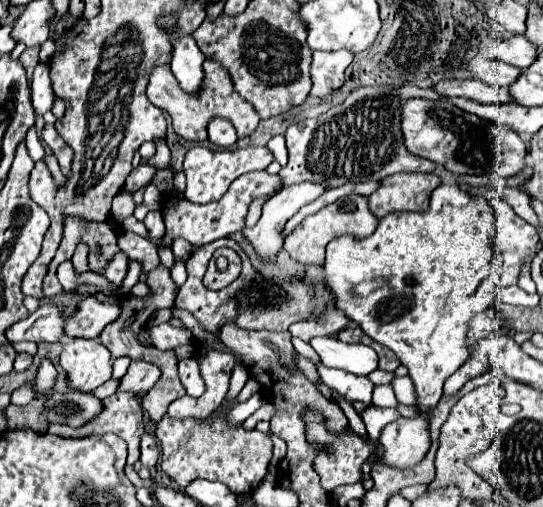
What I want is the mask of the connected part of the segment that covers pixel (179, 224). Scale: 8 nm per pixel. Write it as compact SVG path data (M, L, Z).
M266 171L246 173L246 175L238 177L230 185L228 193L224 193L222 199L212 201L212 203L206 203L206 205L196 205L192 201L186 201L186 199L178 199L178 197L168 195L164 199L164 221L166 221L164 245L170 247L176 237L184 237L194 247L198 247L198 245L206 245L210 241L216 241L220 237L226 237L226 235L230 235L234 231L242 231L242 227L245 227L245 217L250 201L262 195L264 181L270 181L270 175Z

